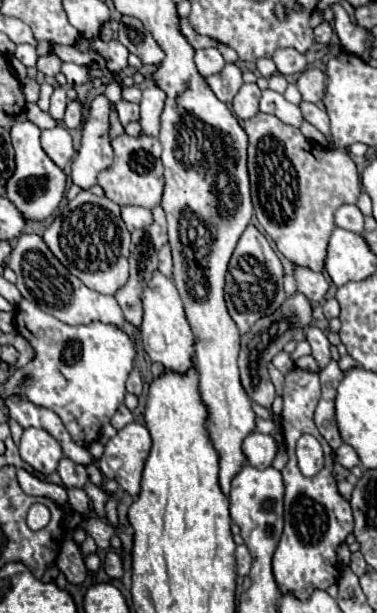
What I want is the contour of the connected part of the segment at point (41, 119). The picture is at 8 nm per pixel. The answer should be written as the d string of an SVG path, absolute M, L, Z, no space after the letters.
M28 104L28 106L26 106L26 116L28 116L30 122L38 124L42 130L48 130L48 128L54 128L54 126L56 126L56 120L50 118L46 112L38 110L36 104Z

